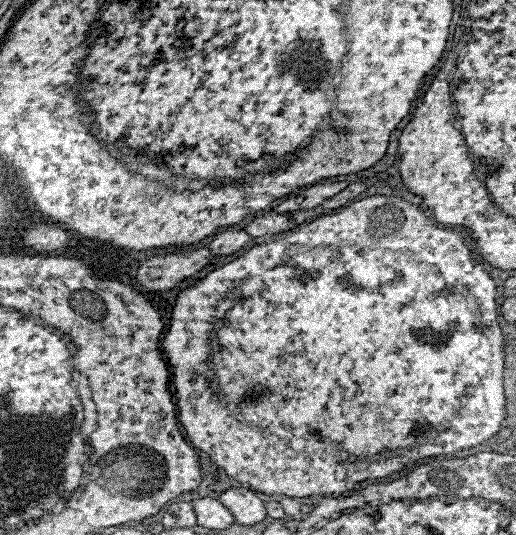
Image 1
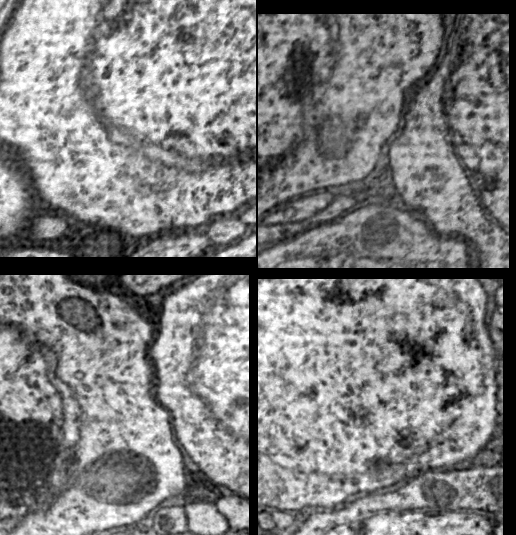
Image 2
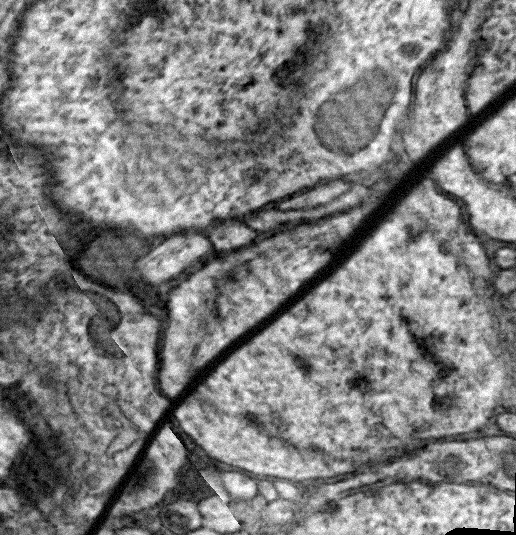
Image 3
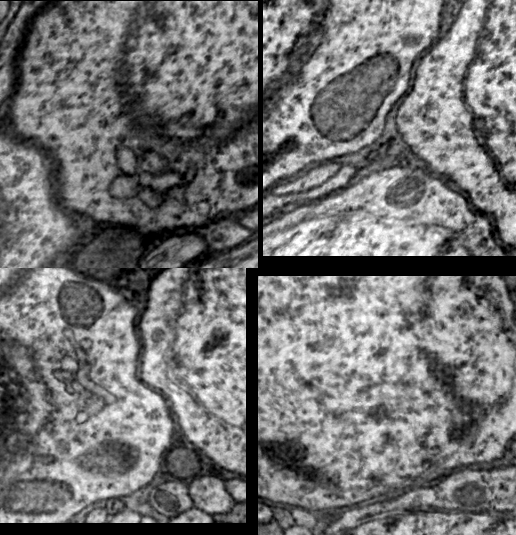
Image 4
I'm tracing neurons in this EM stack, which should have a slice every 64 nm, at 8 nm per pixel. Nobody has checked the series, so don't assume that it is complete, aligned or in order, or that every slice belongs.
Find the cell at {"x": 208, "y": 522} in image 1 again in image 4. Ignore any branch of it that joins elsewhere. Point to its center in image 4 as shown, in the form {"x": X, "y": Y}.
{"x": 209, "y": 493}

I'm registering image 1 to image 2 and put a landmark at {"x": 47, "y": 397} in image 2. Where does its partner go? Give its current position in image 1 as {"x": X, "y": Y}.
{"x": 56, "y": 390}

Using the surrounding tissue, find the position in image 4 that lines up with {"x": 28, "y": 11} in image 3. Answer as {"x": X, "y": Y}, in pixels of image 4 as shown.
{"x": 29, "y": 18}

